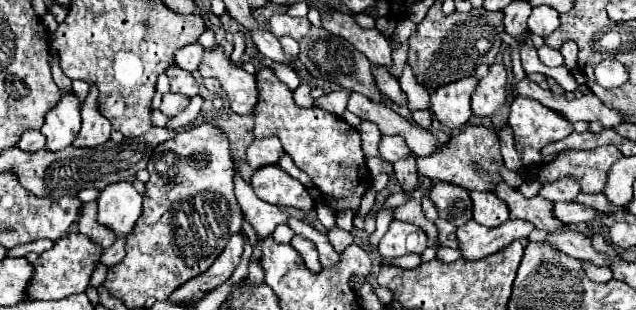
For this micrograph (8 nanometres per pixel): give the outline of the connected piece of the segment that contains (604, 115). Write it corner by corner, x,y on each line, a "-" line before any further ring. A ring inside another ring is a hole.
522,80
518,82
518,94
526,96
526,98
534,98
540,104
552,108
554,112
558,112
568,122
592,122
598,120
602,123
604,128
614,128
618,125
618,112
608,108
605,104
600,102
592,92
584,94
582,98
574,98
568,100
564,96
556,96
550,90
542,90
538,84
530,82
530,80

